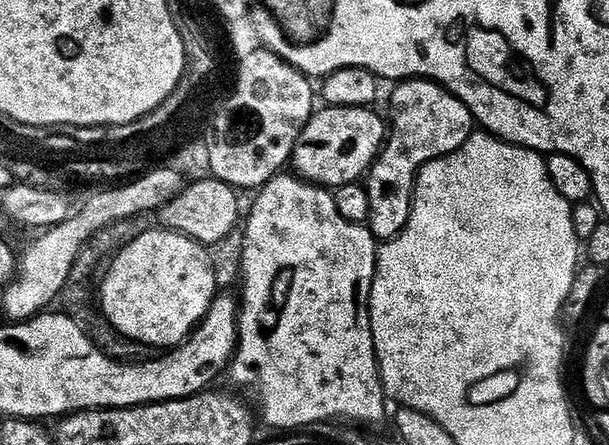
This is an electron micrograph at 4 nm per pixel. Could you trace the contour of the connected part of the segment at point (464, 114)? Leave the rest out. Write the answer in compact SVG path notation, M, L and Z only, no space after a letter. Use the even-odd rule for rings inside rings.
M413 78L397 83L393 88L396 89L392 92L390 131L384 147L380 149L380 155L376 157L366 177L366 189L369 194L369 216L366 226L380 242L392 240L398 234L402 234L406 222L410 222L416 179L420 176L421 168L440 156L454 154L474 135L474 121L468 107L435 80Z

